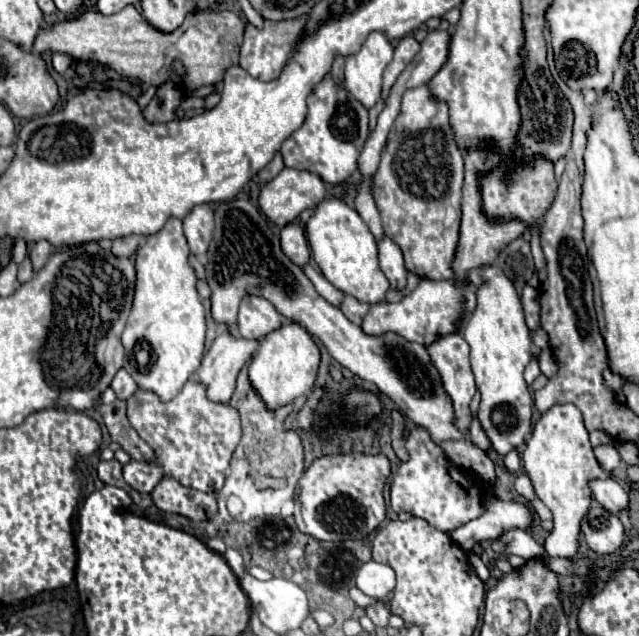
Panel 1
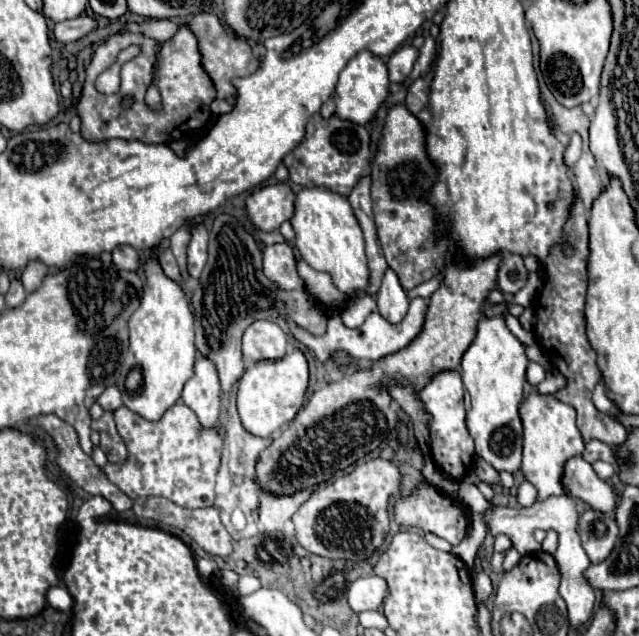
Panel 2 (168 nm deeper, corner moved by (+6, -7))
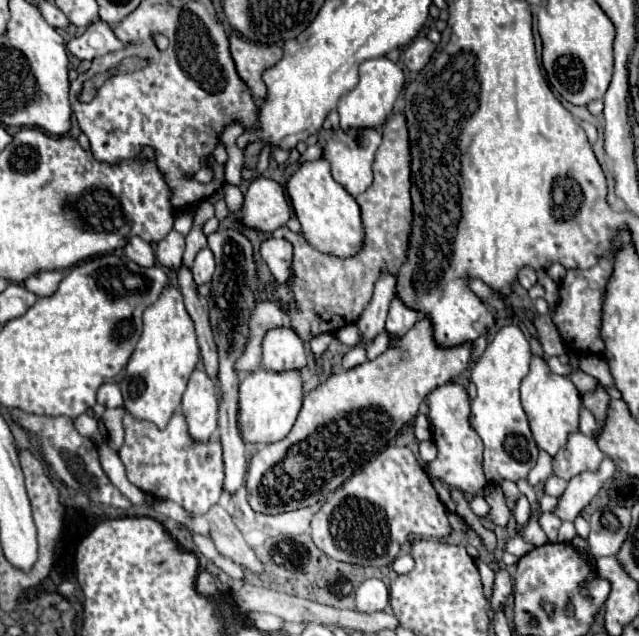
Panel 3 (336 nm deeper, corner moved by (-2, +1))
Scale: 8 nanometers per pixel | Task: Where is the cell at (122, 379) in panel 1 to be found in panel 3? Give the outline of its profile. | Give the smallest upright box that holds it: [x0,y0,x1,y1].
[98,383,122,407]

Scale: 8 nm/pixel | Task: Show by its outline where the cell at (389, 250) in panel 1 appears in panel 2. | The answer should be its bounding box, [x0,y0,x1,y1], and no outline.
[376,269,408,323]

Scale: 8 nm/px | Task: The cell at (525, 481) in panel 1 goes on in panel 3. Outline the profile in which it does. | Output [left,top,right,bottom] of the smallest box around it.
[544,475,566,497]

